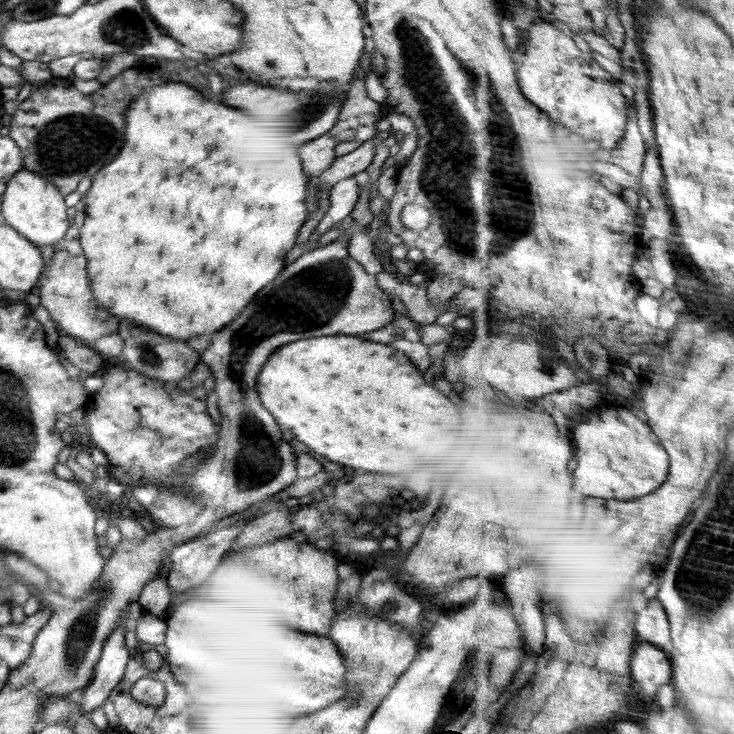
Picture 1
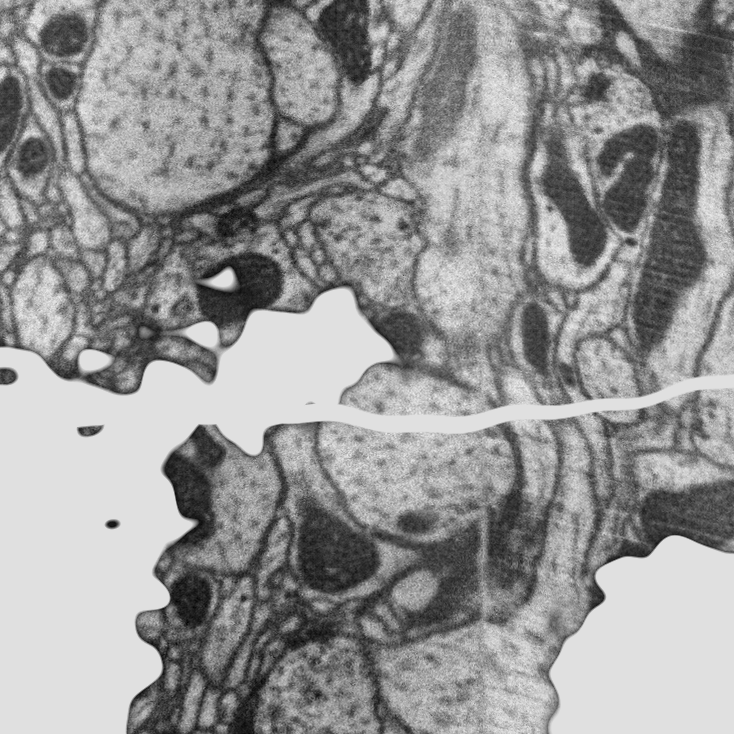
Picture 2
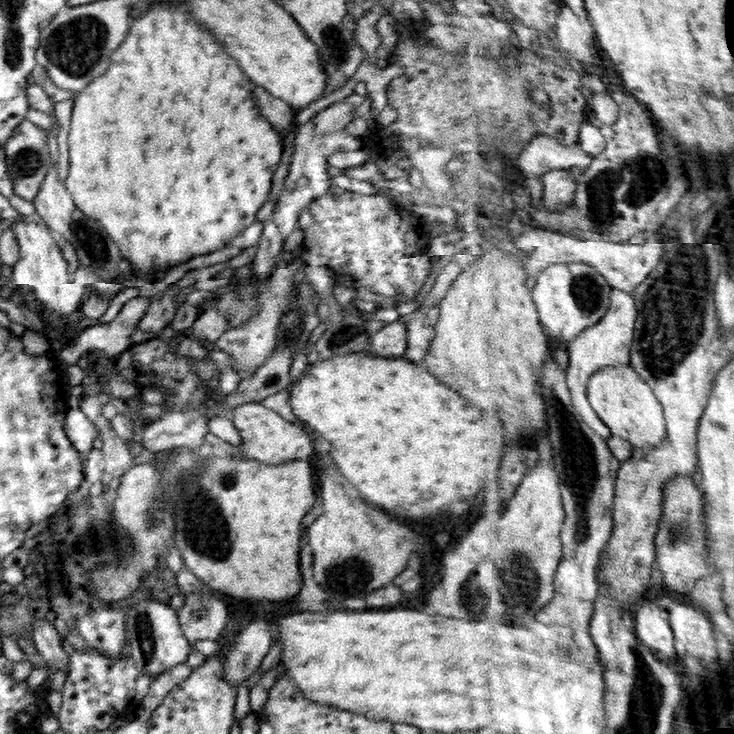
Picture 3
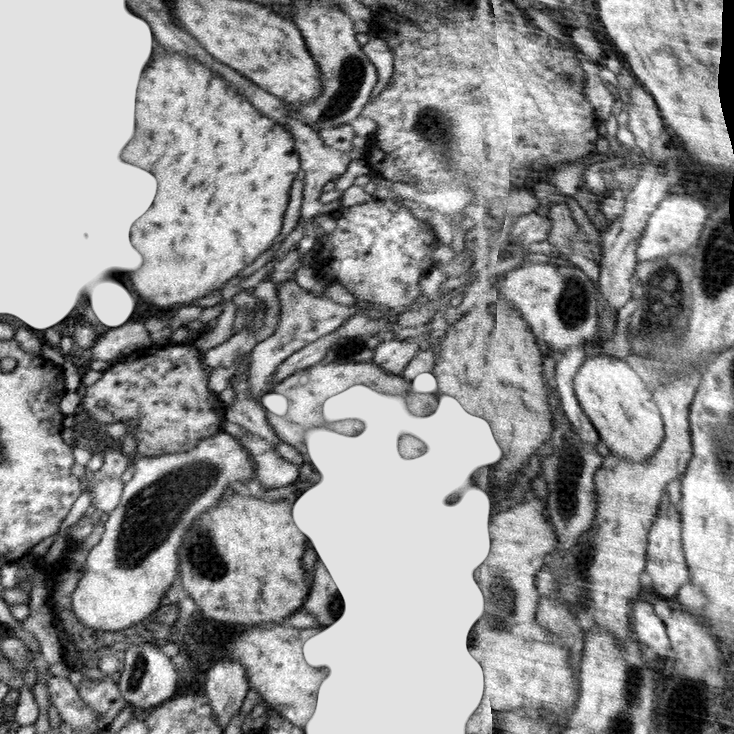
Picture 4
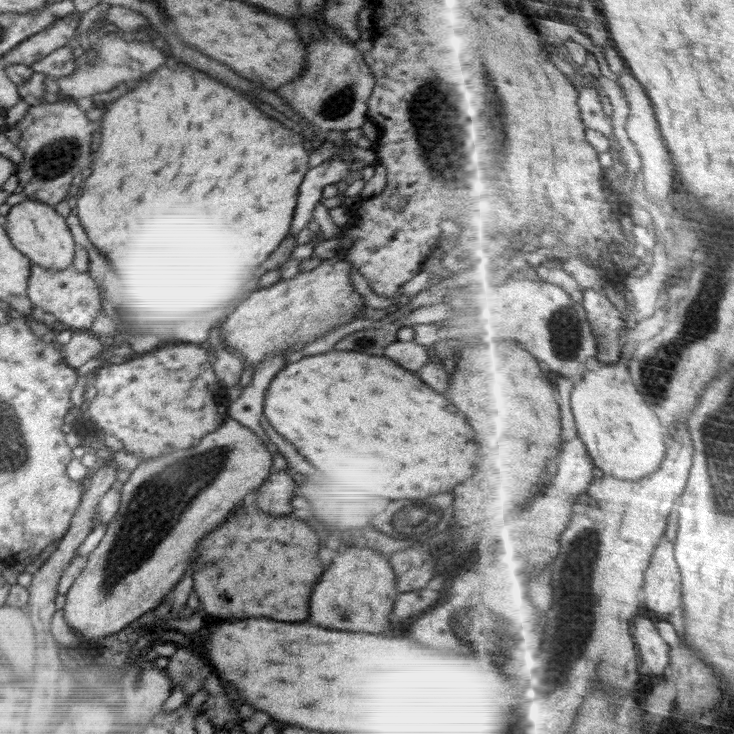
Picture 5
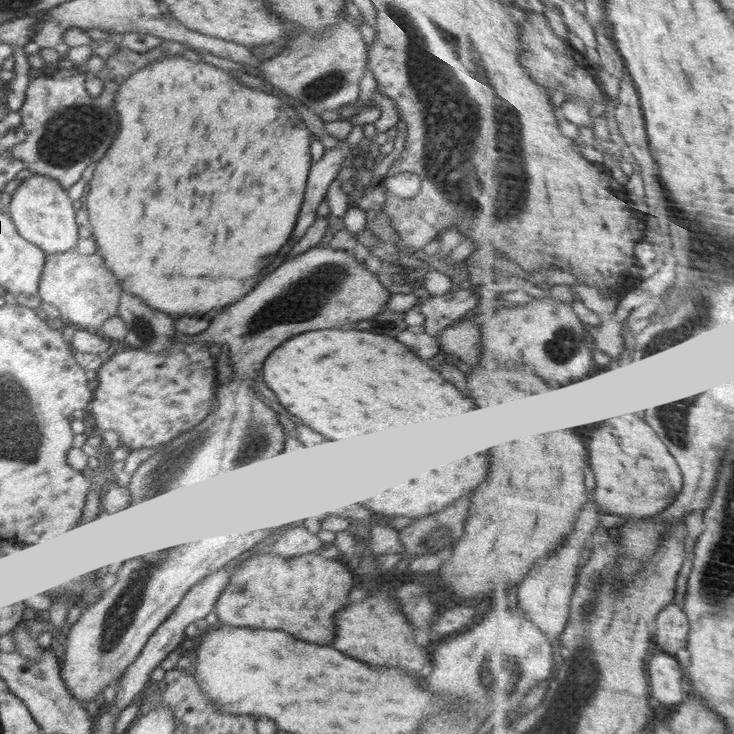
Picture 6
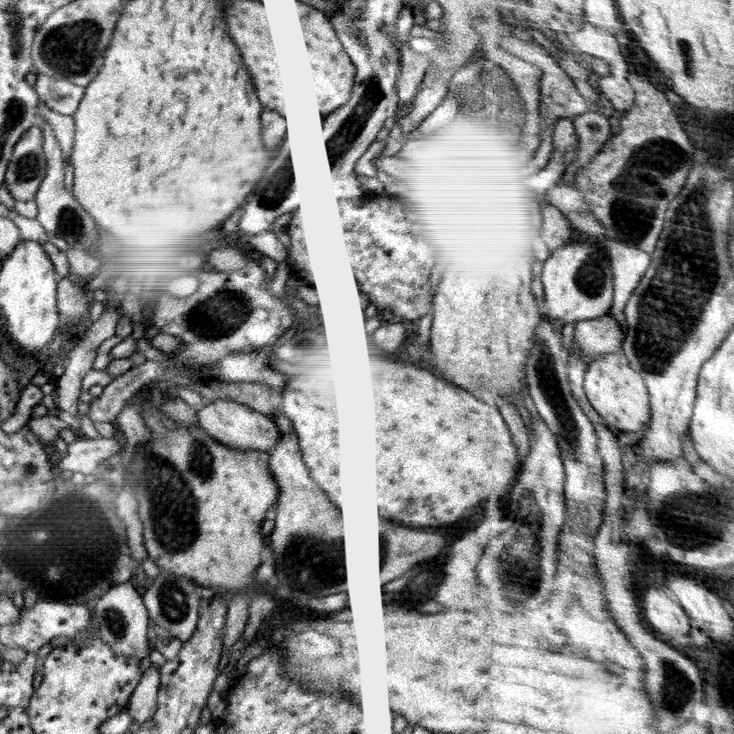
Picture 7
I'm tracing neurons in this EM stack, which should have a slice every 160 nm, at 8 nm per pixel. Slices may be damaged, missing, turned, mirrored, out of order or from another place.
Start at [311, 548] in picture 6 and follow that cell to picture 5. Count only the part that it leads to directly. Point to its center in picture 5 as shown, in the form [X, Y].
[274, 497]

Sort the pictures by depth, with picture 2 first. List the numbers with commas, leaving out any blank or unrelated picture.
2, 7, 3, 4, 5, 6, 1

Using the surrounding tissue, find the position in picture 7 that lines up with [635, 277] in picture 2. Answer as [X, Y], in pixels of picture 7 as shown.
[644, 290]

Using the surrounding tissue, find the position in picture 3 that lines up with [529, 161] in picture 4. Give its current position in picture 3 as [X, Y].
[519, 176]

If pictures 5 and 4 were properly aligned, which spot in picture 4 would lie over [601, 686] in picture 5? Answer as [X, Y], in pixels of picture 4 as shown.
[602, 681]

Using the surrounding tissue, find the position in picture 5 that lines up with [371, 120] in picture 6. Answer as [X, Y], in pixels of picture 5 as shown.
[369, 146]

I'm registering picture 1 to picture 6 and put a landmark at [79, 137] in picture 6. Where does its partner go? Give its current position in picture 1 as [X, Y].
[74, 148]

